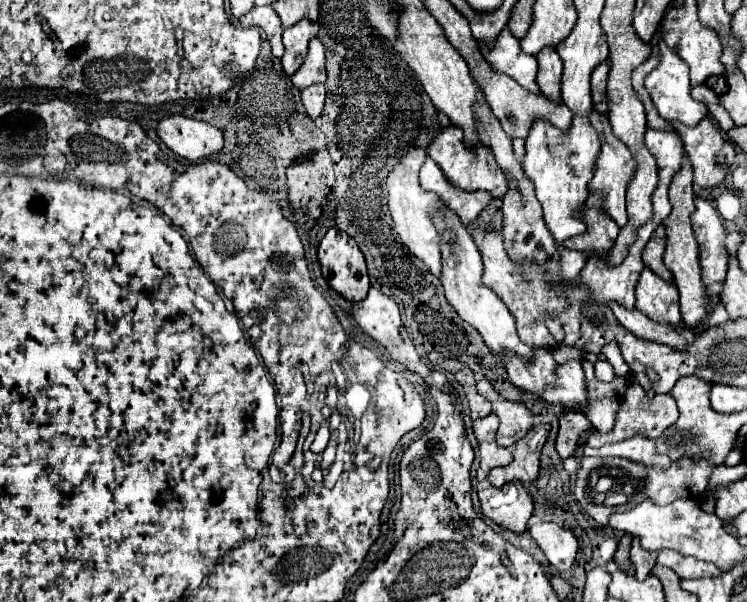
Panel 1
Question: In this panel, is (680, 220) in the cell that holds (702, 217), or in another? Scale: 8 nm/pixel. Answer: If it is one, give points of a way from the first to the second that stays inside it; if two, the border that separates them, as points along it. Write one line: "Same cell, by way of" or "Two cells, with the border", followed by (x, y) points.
Two cells, with the border (696, 193), (694, 199), (696, 210), (692, 213), (691, 222), (696, 241), (699, 245), (702, 268), (701, 278), (703, 278), (704, 285), (707, 286)

